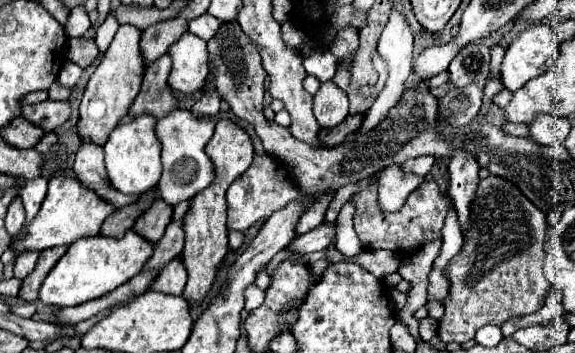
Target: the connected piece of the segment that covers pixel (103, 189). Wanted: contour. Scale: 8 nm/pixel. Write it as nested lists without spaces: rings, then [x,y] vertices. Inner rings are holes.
[[[81,143],[75,163],[73,163],[73,173],[75,179],[87,187],[89,191],[97,191],[101,199],[111,203],[113,207],[125,207],[133,201],[137,201],[135,195],[126,195],[109,185],[107,173],[105,173],[105,163],[103,163],[103,147],[93,145],[93,143]]]

